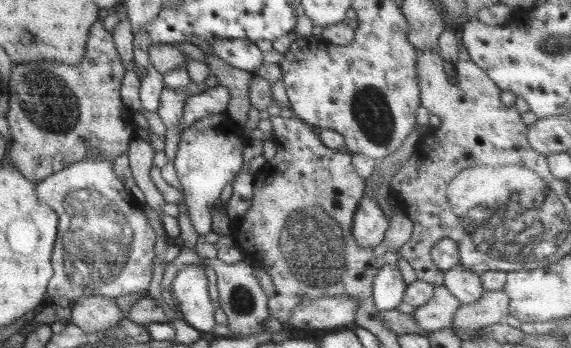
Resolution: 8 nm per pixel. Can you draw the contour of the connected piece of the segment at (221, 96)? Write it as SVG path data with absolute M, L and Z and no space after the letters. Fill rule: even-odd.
M217 84L215 87L204 87L200 94L189 96L183 102L183 118L179 120L181 129L188 129L193 122L205 118L207 114L224 113L232 96L226 86Z

